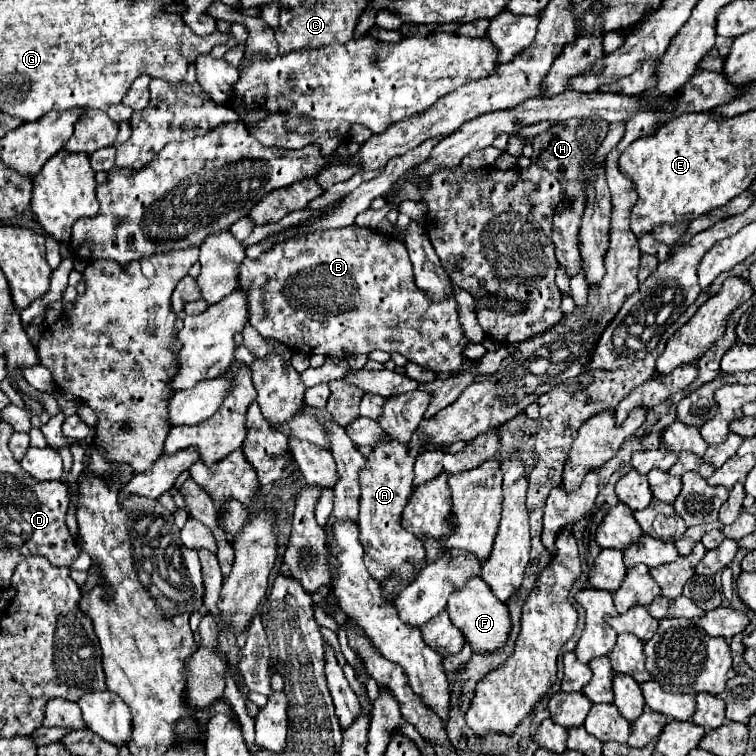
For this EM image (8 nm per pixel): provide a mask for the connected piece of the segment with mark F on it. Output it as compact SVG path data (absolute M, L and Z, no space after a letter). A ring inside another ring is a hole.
M473 578L463 590L455 590L449 598L447 604L447 612L451 622L465 634L469 646L473 648L473 652L477 654L493 654L499 652L505 642L507 636L511 632L511 616L505 604L501 604L493 592L489 592L489 586L485 582L481 582L481 578Z

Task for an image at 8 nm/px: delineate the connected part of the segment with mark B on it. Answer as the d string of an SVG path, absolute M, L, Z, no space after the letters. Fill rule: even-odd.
M357 224L305 234L275 246L257 260L245 258L239 284L249 300L249 324L263 338L277 340L293 352L333 358L349 358L373 350L399 352L407 360L439 374L451 374L463 364L463 348L469 342L463 338L455 298L451 296L433 304L425 292L413 284L413 266L409 264L407 248L395 236L385 236Z

